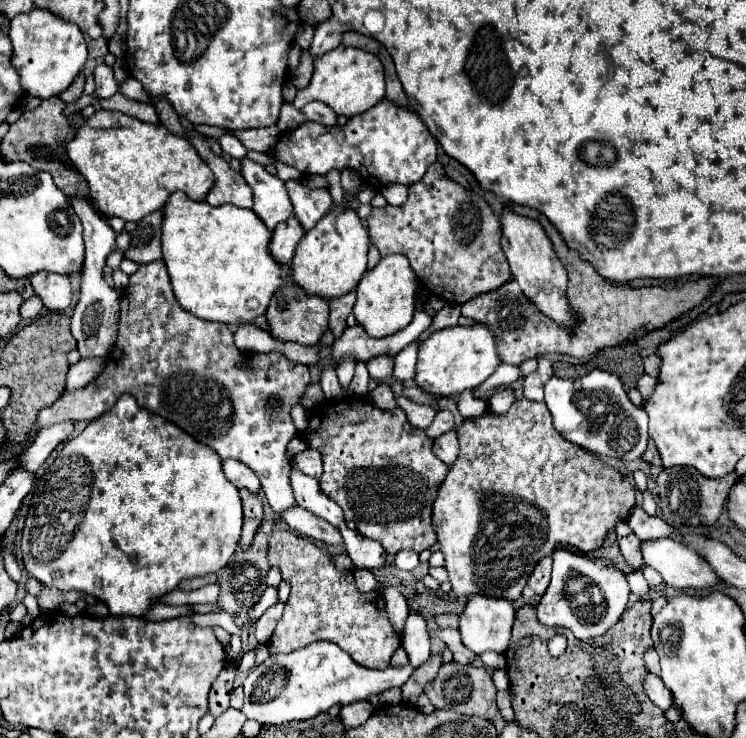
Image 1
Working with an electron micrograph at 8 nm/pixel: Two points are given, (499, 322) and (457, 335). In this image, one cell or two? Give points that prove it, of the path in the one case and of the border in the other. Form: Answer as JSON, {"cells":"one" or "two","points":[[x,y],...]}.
{"cells":"two","points":[[475,321],[487,324],[494,331],[494,334],[496,334],[497,339],[499,340],[498,356],[500,357],[500,360],[502,360],[503,364]]}

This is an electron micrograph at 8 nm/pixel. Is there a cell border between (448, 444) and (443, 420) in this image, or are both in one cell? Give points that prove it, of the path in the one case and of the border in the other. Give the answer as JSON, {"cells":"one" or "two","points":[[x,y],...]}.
{"cells":"two","points":[[434,439],[439,438],[440,436],[443,436],[446,432],[449,432],[450,430],[454,429]]}

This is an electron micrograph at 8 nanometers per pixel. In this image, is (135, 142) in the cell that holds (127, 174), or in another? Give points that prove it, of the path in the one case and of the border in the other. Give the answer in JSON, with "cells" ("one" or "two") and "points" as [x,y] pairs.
{"cells":"one","points":[[127,170]]}

